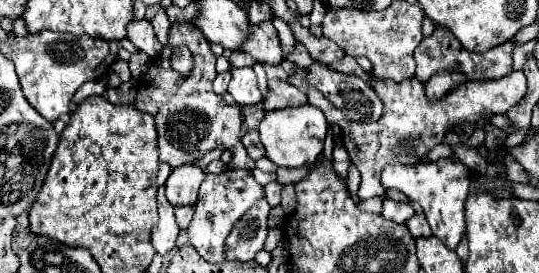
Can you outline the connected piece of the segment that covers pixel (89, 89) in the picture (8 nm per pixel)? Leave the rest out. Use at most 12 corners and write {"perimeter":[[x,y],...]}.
{"perimeter":[[89,81],[73,95],[79,105],[91,95],[103,95],[105,81]]}

